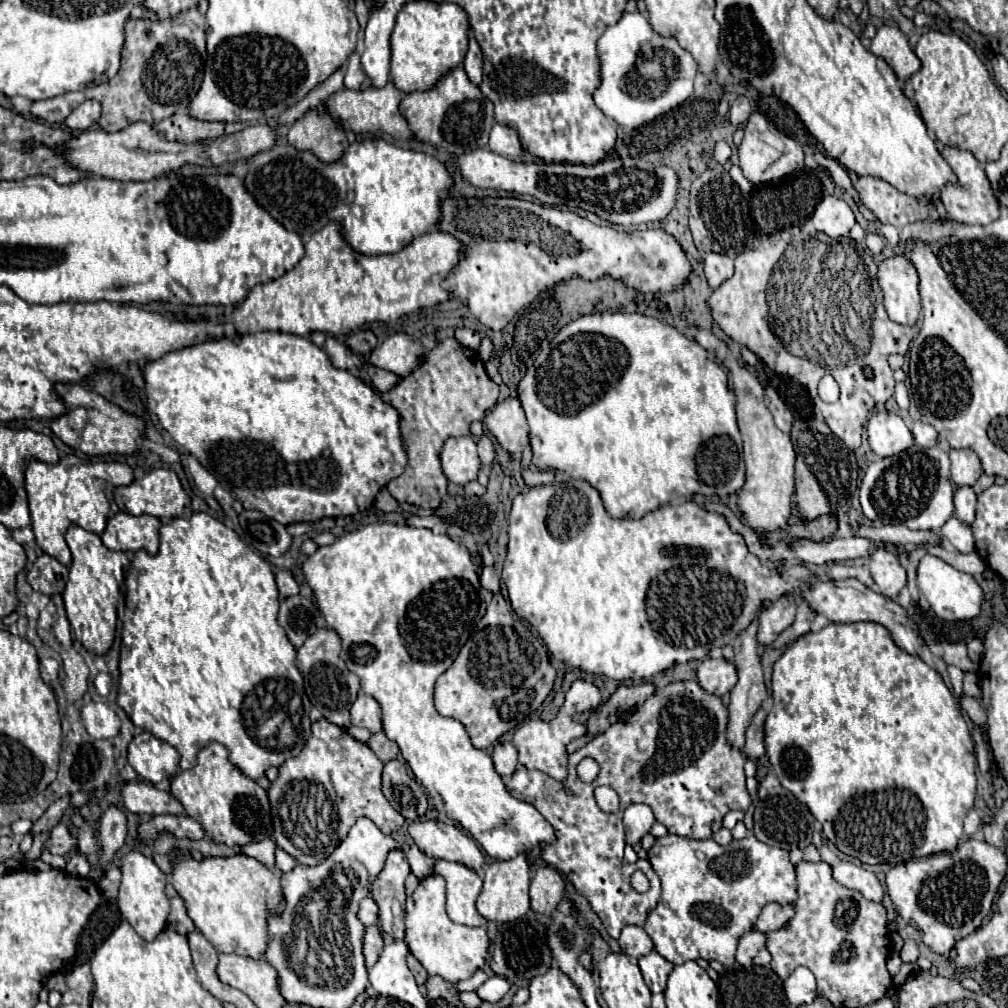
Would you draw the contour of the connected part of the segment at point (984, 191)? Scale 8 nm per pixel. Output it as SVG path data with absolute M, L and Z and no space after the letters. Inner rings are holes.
M942 148L940 152L958 176L956 186L946 186L942 190L942 202L946 206L948 216L956 222L962 222L962 224L978 224L978 226L992 224L1000 216L1002 206L998 204L996 196L992 194L992 188L990 188L990 182L986 178L982 164L978 164L970 152L958 152L956 148Z

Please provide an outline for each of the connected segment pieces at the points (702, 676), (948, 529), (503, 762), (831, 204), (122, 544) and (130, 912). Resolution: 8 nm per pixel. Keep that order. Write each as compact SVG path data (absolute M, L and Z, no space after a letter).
M706 658L698 666L696 680L702 686L702 690L716 696L724 696L736 684L736 668L732 662L726 662L724 658L720 660Z
M950 518L942 528L940 528L940 536L946 538L948 542L952 542L952 546L962 552L974 552L974 538L972 538L972 528L970 524L960 522L958 518Z
M496 742L492 760L494 760L494 768L500 776L512 776L518 766L518 750L510 742Z
M826 196L816 206L812 222L814 222L818 232L828 234L830 238L846 236L852 230L852 226L856 224L854 212L850 210L850 206L834 196Z
M118 512L108 520L104 534L100 536L104 546L110 550L148 550L150 554L158 552L160 536L158 536L160 520L154 516L132 516L126 512Z
M130 850L120 858L120 870L122 870L122 882L120 882L120 894L118 894L118 910L132 924L132 928L144 940L150 942L158 936L158 932L164 930L166 916L170 910L170 902L164 894L166 874L154 864L152 858L144 856L138 850Z

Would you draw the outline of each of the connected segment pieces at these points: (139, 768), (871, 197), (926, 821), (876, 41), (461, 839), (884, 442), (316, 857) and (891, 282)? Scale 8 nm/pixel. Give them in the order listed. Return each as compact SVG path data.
M140 732L128 746L128 762L140 778L158 784L178 770L178 752L150 732Z
M870 176L858 178L854 182L854 188L856 188L862 204L882 224L892 224L896 228L902 228L916 220L944 218L938 204L928 206L926 202L918 202L918 200L898 192L894 186L890 186L882 180L870 180Z
M854 622L854 624L828 624L818 632L800 636L786 652L776 660L772 672L772 698L774 706L766 718L766 754L780 778L782 786L790 790L802 804L806 804L812 816L822 824L826 838L844 854L858 858L864 864L900 864L912 858L930 856L938 852L952 852L962 836L962 820L974 806L976 796L976 756L974 744L966 720L960 708L944 684L942 676L918 656L904 652L892 640L890 632L876 622Z
M896 26L878 28L876 36L872 38L870 52L884 58L900 80L908 80L920 68L920 60L908 46L906 34L902 34Z
M430 820L430 822L414 822L408 832L422 852L434 858L460 862L470 870L482 874L486 866L484 856L476 846L476 842L470 836L466 836L460 828L448 826L438 820Z
M876 412L868 420L868 444L880 458L894 456L912 446L912 432L894 412Z
M326 718L314 722L302 752L280 766L278 778L268 788L278 848L294 856L296 862L314 866L334 852L360 816L368 816L384 834L402 830L406 820L382 794L382 770L384 764L364 742L354 740Z
M904 254L886 258L878 266L878 284L884 294L888 318L898 324L916 326L922 304L918 294L918 272L914 264Z

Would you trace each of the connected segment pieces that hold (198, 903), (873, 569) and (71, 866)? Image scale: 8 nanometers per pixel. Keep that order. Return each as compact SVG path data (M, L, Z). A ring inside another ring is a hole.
M180 854L172 860L172 886L184 900L186 912L196 928L210 940L218 952L262 958L268 942L266 918L282 910L280 876L270 872L256 858L236 854L230 858L194 860Z
M878 548L870 556L870 574L878 586L878 592L884 596L898 596L898 592L906 586L906 570L900 566L898 556Z
M80 852L72 854L72 858L68 860L68 866L66 866L66 872L70 876L78 876L78 878L86 878L88 872L90 872L90 862L86 856L82 856Z

